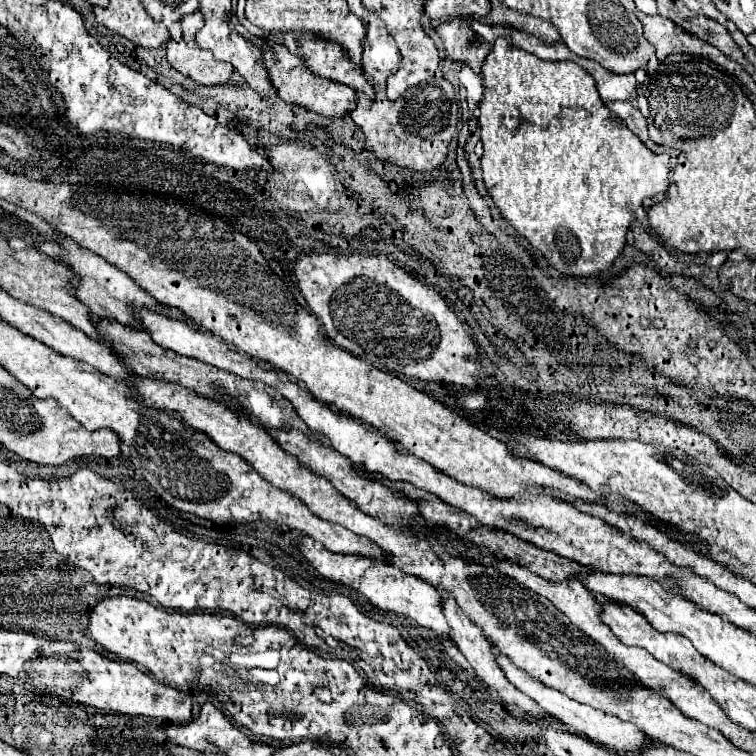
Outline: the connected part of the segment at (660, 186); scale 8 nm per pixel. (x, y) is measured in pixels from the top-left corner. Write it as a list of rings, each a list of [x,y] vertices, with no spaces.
[[[498,37],[492,45],[492,51],[484,59],[482,77],[484,77],[484,97],[478,105],[480,107],[478,123],[482,129],[482,143],[484,143],[482,171],[484,171],[484,179],[488,179],[488,195],[500,209],[500,215],[516,229],[518,235],[524,235],[524,239],[528,239],[536,249],[540,249],[542,255],[546,257],[546,261],[556,271],[568,273],[572,277],[590,277],[594,273],[608,271],[612,267],[614,259],[622,253],[622,249],[626,245],[626,233],[628,233],[630,223],[636,219],[636,209],[642,207],[642,201],[646,197],[664,195],[668,191],[668,187],[670,187],[668,159],[670,157],[666,153],[662,153],[662,155],[652,153],[634,133],[630,133],[630,129],[626,129],[626,125],[622,125],[622,121],[618,121],[618,117],[614,117],[614,113],[610,113],[606,109],[606,105],[600,101],[600,95],[596,91],[592,75],[586,73],[582,67],[578,67],[572,61],[560,61],[560,63],[542,61],[542,59],[510,45],[506,39]]]

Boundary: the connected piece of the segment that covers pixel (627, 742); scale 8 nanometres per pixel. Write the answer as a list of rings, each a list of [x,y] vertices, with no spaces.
[[[494,651],[494,655],[496,655],[498,665],[502,667],[502,671],[506,673],[506,677],[508,677],[510,683],[514,683],[524,695],[532,697],[546,713],[550,713],[552,717],[556,717],[556,719],[560,719],[562,723],[566,723],[574,733],[578,733],[578,735],[582,735],[582,737],[588,737],[588,739],[592,739],[592,741],[604,743],[604,745],[608,745],[610,749],[622,751],[622,753],[626,753],[626,751],[636,751],[638,747],[650,743],[650,739],[648,739],[636,725],[624,723],[624,721],[616,719],[614,715],[608,715],[608,713],[602,713],[602,711],[598,711],[598,709],[594,709],[594,707],[582,705],[582,703],[578,703],[578,701],[574,701],[574,699],[570,699],[570,697],[566,697],[566,695],[562,695],[562,693],[558,693],[558,691],[554,691],[554,689],[542,685],[540,681],[536,681],[534,677],[530,677],[528,673],[524,673],[522,669],[518,669],[516,665],[512,665],[510,659],[504,657],[502,653]]]

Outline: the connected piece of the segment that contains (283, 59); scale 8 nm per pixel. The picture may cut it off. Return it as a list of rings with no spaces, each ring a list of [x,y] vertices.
[[[236,25],[236,31],[240,35],[246,35],[252,43],[258,45],[258,49],[262,51],[262,57],[264,57],[264,65],[268,69],[268,77],[270,77],[270,83],[274,85],[274,89],[278,91],[278,95],[286,101],[286,103],[294,103],[294,105],[300,105],[308,111],[314,111],[318,115],[324,115],[324,117],[344,117],[346,113],[352,111],[352,101],[356,101],[356,93],[354,89],[346,87],[346,85],[340,85],[336,81],[330,81],[330,79],[322,79],[322,77],[316,77],[312,71],[308,71],[308,67],[304,65],[304,61],[292,53],[286,51],[286,47],[278,45],[278,43],[270,43],[266,39],[260,39],[260,37],[254,37],[252,33],[248,33],[242,25]]]

